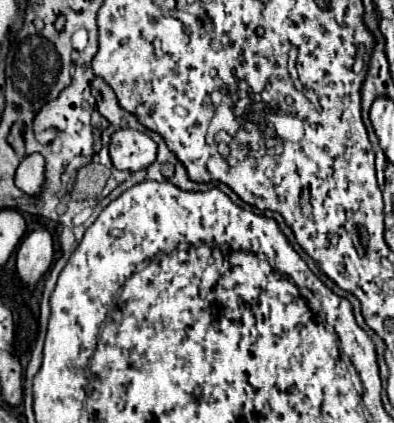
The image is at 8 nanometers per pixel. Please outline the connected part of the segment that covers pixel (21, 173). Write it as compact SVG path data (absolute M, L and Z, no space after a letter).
M34 153L22 159L20 167L16 169L16 187L22 189L26 195L40 195L42 185L46 181L46 161L42 155Z

